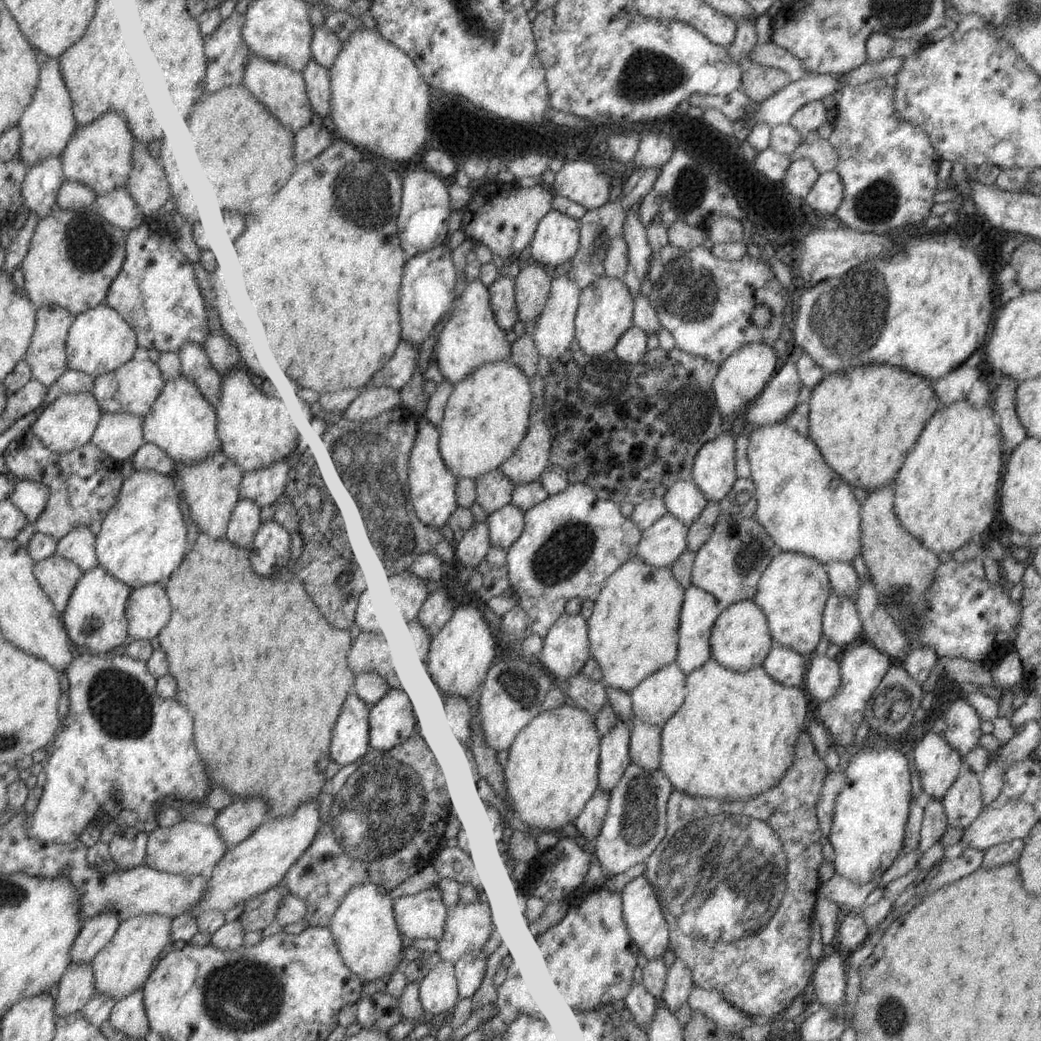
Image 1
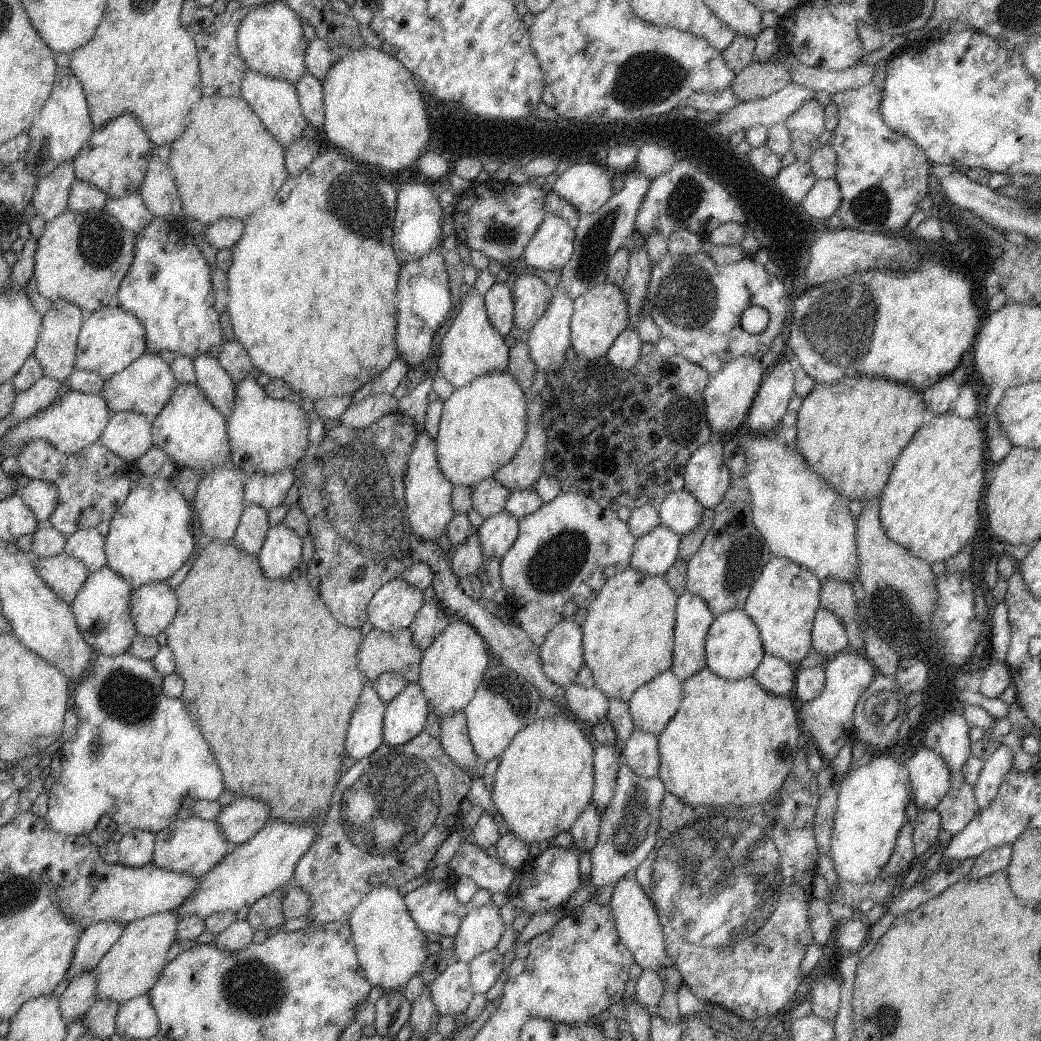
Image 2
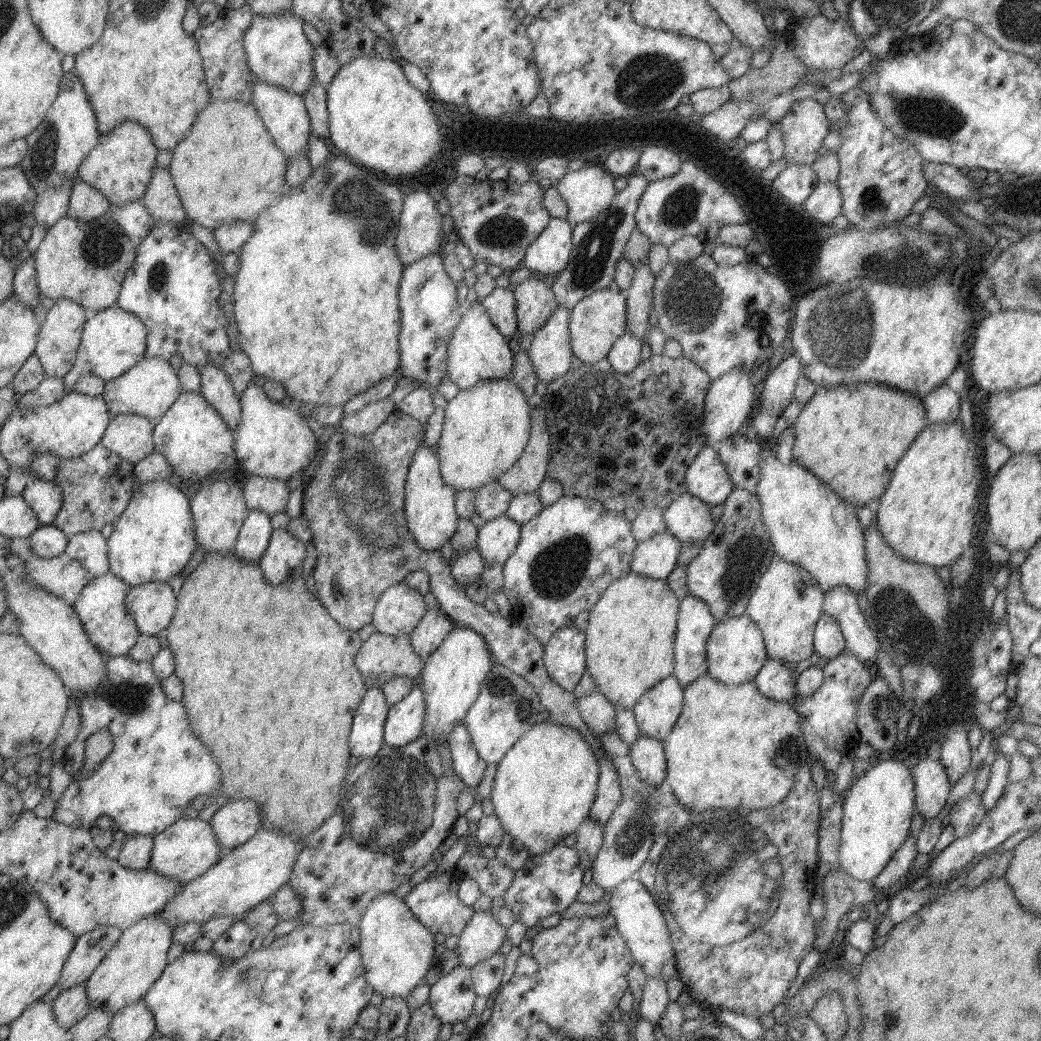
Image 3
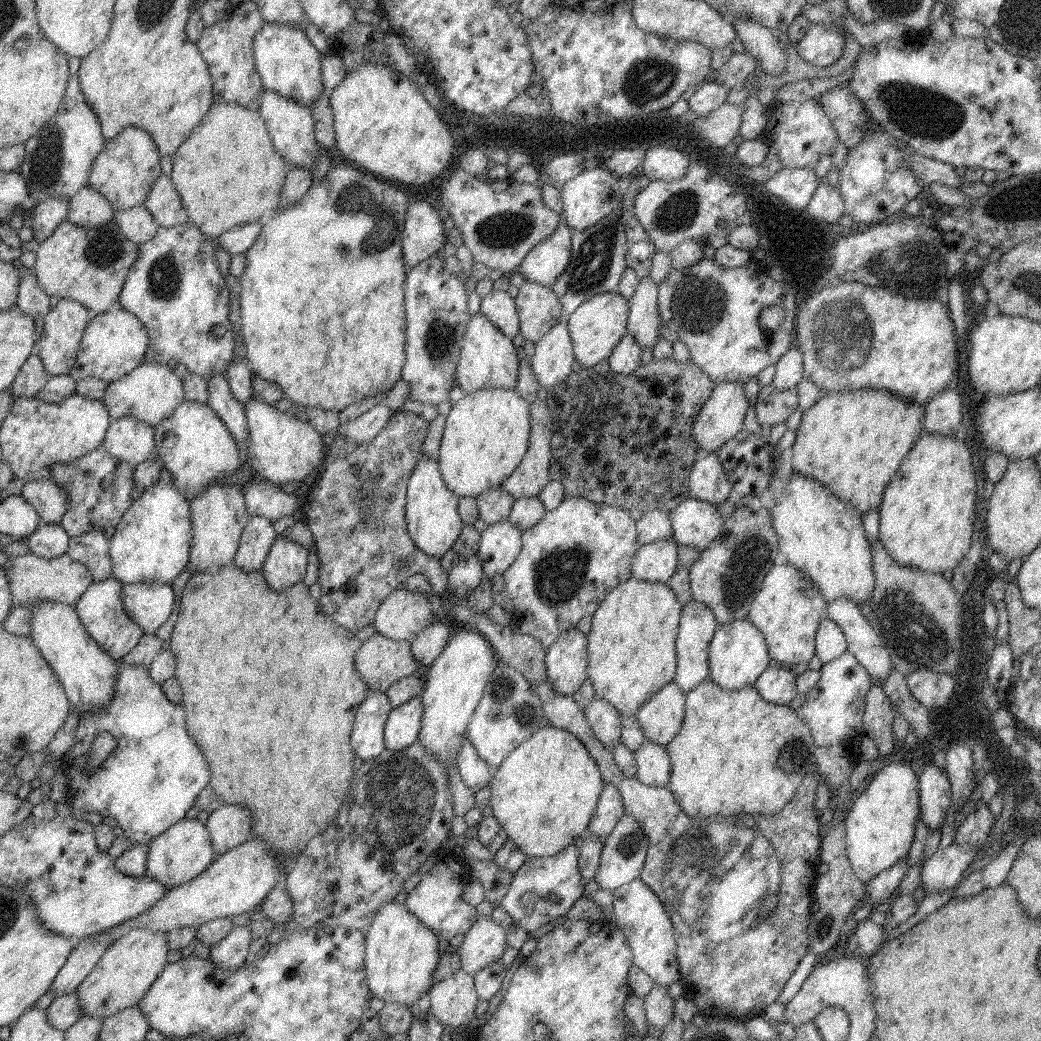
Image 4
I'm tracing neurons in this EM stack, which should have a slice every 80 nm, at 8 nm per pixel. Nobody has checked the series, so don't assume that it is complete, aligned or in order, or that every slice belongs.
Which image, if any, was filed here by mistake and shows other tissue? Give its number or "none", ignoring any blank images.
none

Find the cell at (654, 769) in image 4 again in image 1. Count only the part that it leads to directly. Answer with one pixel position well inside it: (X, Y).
(644, 743)

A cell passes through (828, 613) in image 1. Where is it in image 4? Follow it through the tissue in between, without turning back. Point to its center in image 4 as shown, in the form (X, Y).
(830, 644)

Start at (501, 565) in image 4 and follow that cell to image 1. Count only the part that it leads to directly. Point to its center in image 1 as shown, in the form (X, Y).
(505, 525)

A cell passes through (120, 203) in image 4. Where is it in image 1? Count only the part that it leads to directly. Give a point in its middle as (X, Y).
(99, 156)

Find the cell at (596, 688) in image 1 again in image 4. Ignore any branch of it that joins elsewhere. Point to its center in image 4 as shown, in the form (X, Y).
(605, 723)

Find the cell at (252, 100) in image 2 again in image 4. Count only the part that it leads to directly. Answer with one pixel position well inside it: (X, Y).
(290, 125)

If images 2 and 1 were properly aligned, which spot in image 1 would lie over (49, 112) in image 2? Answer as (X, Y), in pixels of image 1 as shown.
(40, 116)

